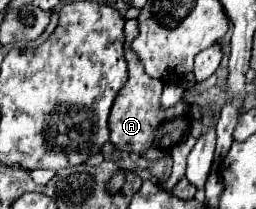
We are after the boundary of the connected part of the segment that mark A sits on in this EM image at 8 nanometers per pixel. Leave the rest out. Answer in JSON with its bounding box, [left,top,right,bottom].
[108,19,186,155]

